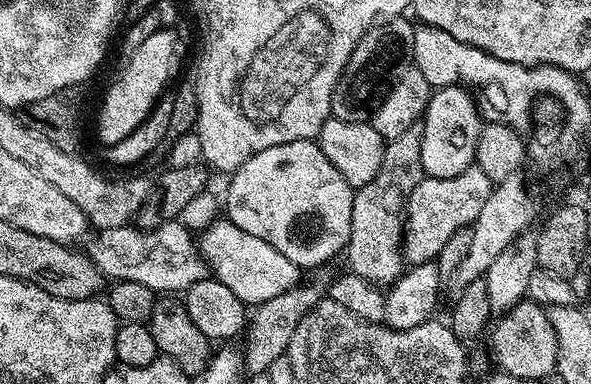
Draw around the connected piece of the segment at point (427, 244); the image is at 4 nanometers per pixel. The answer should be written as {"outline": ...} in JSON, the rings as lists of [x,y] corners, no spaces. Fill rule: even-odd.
{"outline":[[[479,167],[463,170],[463,174],[455,174],[455,178],[431,178],[425,176],[407,194],[405,201],[405,239],[403,251],[406,265],[427,264],[436,261],[439,250],[456,232],[470,227],[475,218],[479,218],[479,210],[487,203],[493,192],[494,181],[483,174]]]}

